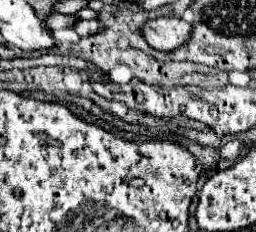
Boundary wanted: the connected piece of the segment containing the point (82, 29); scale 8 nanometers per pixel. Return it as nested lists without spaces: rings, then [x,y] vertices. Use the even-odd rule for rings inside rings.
[[[78,20],[74,24],[74,30],[80,34],[80,36],[90,36],[90,34],[98,34],[104,30],[102,22],[100,20]]]

